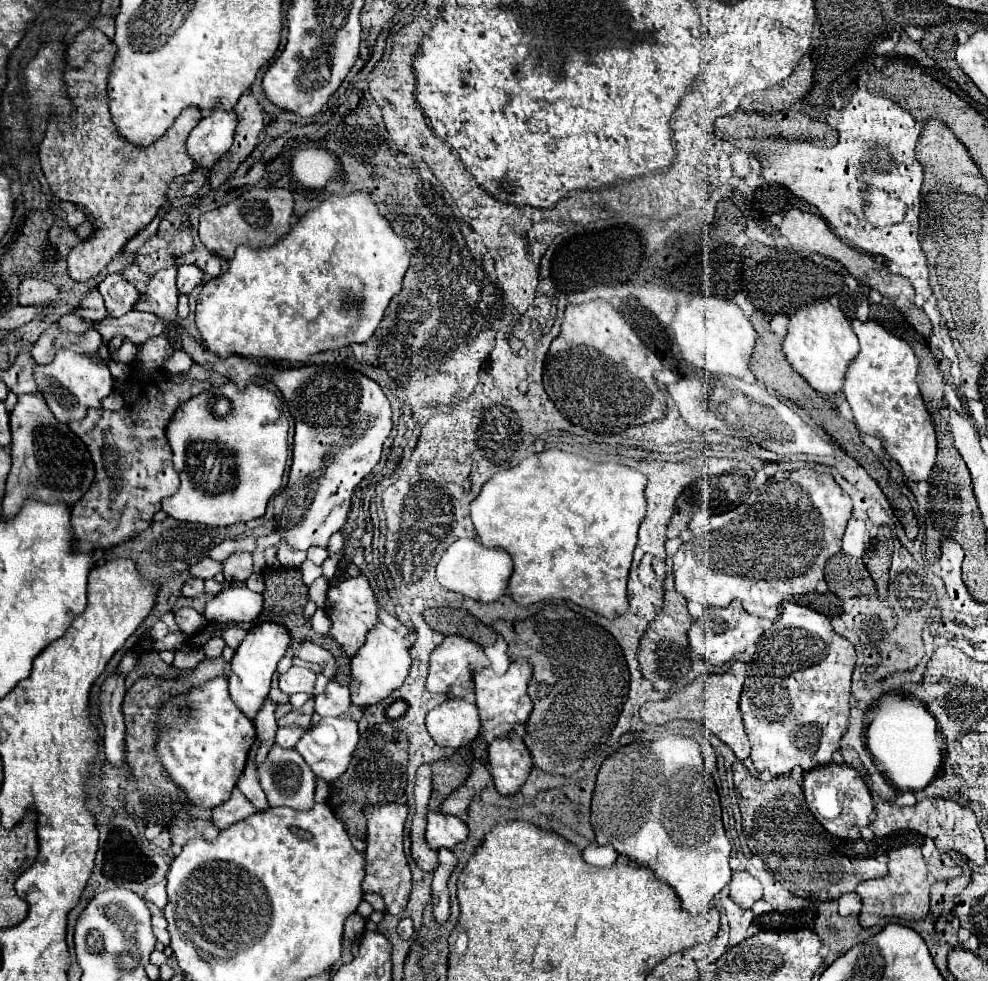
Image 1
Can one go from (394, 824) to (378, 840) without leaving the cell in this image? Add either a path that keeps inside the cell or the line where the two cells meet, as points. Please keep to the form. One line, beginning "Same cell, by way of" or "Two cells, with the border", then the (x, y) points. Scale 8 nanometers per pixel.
Same cell, by way of (385, 831)

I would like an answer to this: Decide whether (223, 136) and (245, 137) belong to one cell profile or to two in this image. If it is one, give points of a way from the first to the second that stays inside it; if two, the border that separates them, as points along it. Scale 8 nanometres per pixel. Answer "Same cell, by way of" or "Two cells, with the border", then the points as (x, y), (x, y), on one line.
Two cells, with the border (208, 172), (233, 146), (234, 136), (238, 131), (239, 124), (238, 115), (234, 110)

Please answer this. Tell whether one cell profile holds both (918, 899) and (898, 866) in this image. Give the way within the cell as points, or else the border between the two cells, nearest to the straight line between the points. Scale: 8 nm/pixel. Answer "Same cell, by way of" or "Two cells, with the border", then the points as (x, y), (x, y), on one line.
Same cell, by way of (910, 884)

